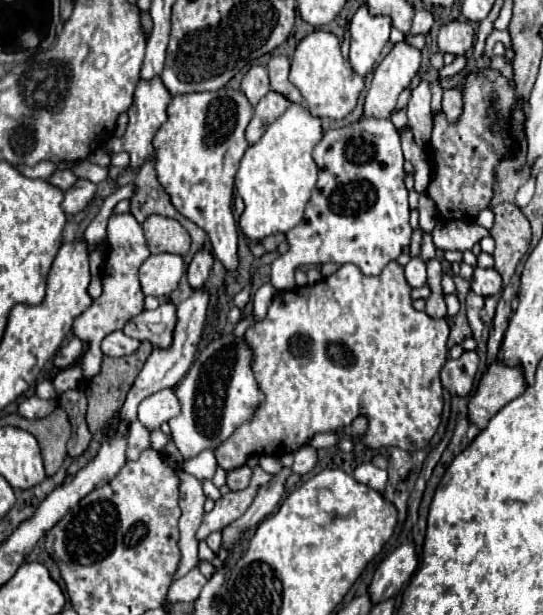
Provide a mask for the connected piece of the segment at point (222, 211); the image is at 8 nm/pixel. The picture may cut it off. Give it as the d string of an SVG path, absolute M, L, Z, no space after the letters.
M223 87L213 93L187 93L177 95L167 105L167 121L157 131L155 145L155 169L161 185L169 193L175 209L187 219L197 223L211 239L213 253L219 261L233 271L237 267L237 223L233 217L233 181L243 153L247 151L245 129L253 117L253 107L237 89Z

